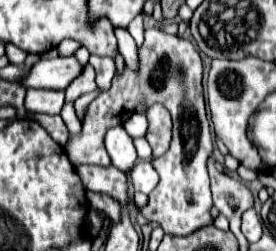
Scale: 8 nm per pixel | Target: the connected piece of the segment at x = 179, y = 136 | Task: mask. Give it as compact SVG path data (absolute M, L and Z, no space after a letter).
M149 27L145 29L145 41L139 47L139 69L133 71L125 67L121 75L115 75L111 87L89 103L81 121L81 133L69 135L69 141L65 143L67 157L75 167L83 163L109 167L111 159L105 151L103 137L111 127L111 117L125 123L139 105L151 107L153 103L161 103L165 109L169 109L173 117L171 147L165 155L151 161L159 173L159 185L149 193L149 201L143 209L139 209L139 213L147 221L159 223L163 231L171 235L189 235L199 227L213 223L213 203L207 175L207 155L213 151L213 139L205 115L201 77L201 57L191 41L169 35L159 27Z

